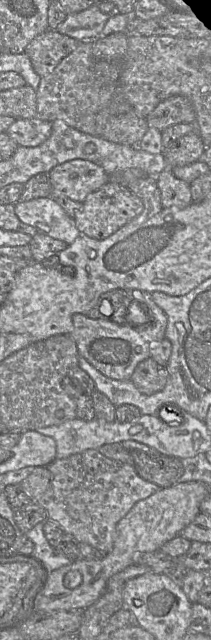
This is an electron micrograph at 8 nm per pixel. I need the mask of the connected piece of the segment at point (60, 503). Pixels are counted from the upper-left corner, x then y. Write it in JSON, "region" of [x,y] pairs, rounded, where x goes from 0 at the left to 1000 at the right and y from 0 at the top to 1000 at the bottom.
{"region":[[[417,702],[318,716],[261,717],[227,728],[242,752],[218,769],[171,783],[308,833],[351,838],[488,866],[536,855],[555,817],[664,781],[716,775],[758,761],[645,738],[626,725],[488,711],[464,702]]]}

